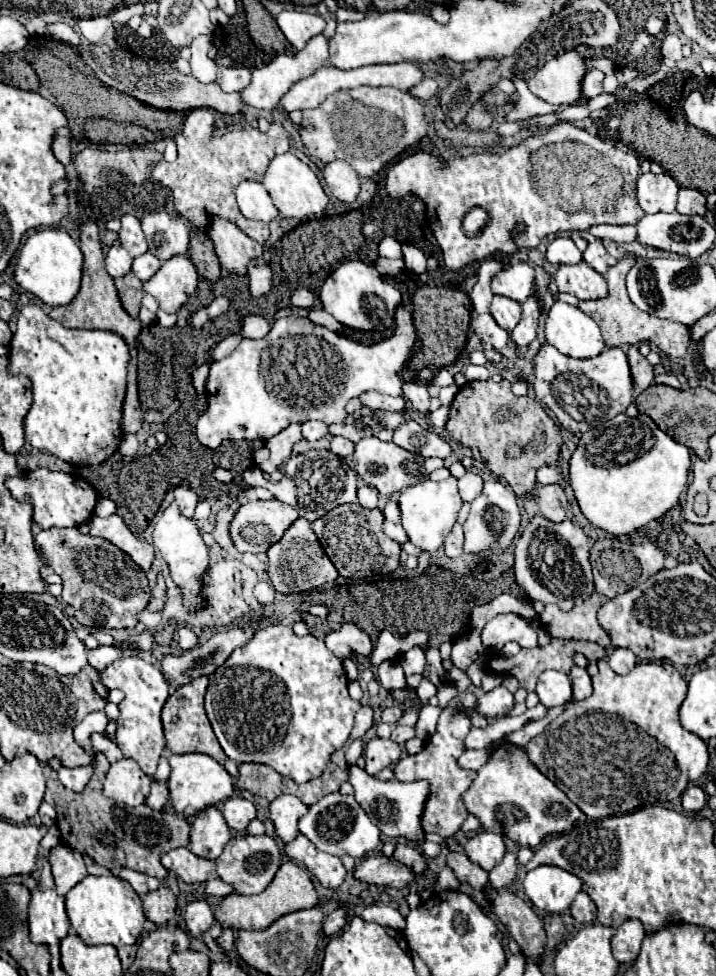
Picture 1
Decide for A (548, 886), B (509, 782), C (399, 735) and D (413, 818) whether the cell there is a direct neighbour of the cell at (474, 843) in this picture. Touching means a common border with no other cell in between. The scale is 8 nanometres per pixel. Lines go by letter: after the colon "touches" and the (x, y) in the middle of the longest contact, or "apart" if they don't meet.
A: apart
B: touches (491, 832)
C: apart
D: apart

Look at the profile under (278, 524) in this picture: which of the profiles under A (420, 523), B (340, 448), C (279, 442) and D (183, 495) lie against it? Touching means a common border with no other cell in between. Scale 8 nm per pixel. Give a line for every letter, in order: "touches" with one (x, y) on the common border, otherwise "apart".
A: apart
B: apart
C: apart
D: apart

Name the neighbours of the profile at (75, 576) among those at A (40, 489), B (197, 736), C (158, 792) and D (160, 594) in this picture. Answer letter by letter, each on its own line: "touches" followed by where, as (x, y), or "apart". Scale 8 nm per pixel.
A: touches (60, 527)
B: apart
C: apart
D: touches (150, 598)

